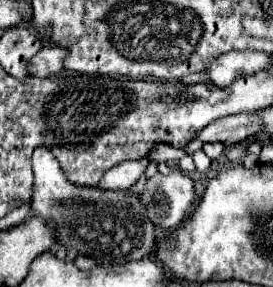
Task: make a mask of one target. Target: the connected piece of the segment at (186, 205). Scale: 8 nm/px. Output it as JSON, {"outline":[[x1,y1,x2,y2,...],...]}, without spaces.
{"outline":[[181,171,169,175,157,173,149,179,147,189,143,191,143,201,149,217,157,221,157,227,177,227,195,207,195,185]]}

